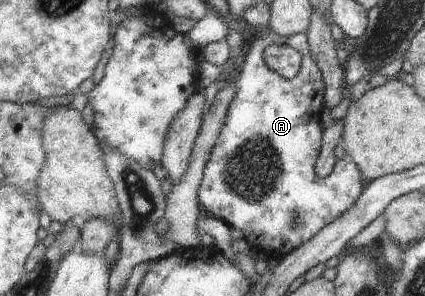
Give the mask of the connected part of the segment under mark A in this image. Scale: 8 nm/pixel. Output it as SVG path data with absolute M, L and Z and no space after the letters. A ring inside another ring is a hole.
M270 30L255 34L252 45L238 68L238 92L221 137L209 158L200 189L200 202L205 211L225 221L229 226L240 229L250 247L264 252L269 262L271 259L281 261L290 256L321 233L327 224L331 225L354 208L368 184L362 169L349 156L338 159L335 171L329 177L322 178L316 171L318 158L322 156L324 149L326 133L326 129L321 125L324 120L323 111L329 105L326 98L326 78L315 63L311 50L310 37L307 34L295 34L292 40ZM275 43L292 44L302 52L302 72L295 79L283 77L266 62L266 49ZM295 213L301 222L297 228L293 228Z

